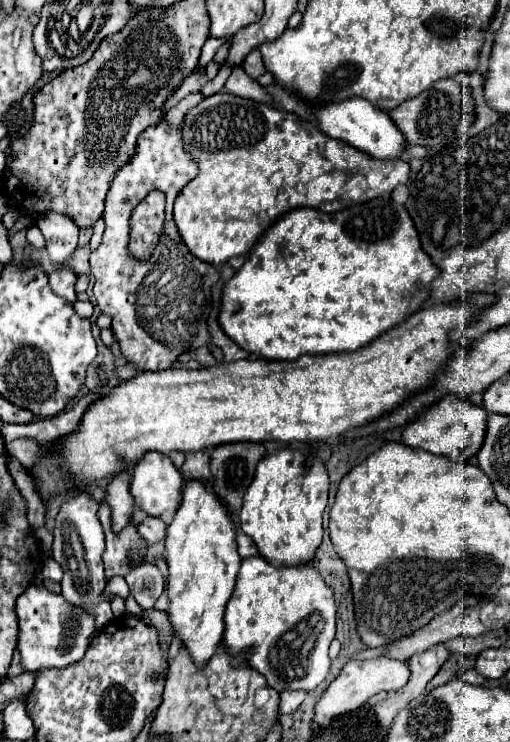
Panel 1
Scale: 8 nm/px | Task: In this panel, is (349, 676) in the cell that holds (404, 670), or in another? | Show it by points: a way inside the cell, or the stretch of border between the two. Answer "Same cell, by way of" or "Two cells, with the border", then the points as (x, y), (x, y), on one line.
Same cell, by way of (376, 675)

